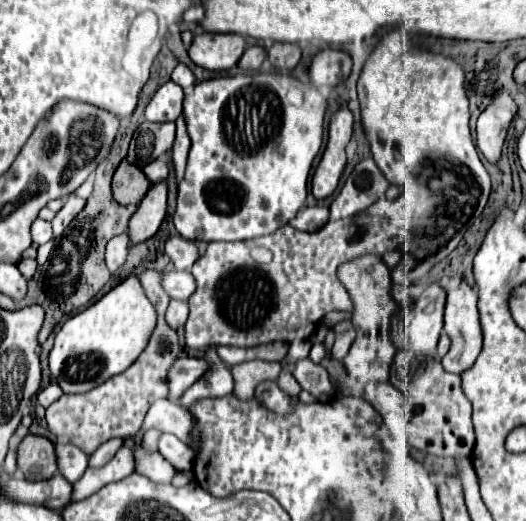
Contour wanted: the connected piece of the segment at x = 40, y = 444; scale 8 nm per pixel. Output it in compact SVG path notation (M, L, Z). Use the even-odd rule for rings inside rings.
M27 434L17 448L17 466L27 480L53 478L57 472L55 446L43 436ZM41 452L47 452L47 460L39 456Z

